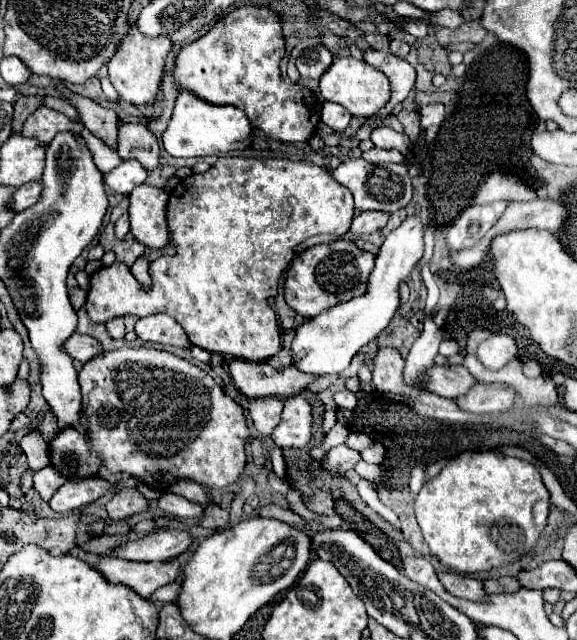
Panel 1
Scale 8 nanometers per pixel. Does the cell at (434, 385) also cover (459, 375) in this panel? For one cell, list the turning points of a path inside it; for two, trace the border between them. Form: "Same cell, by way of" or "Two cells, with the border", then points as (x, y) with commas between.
Same cell, by way of (443, 382)

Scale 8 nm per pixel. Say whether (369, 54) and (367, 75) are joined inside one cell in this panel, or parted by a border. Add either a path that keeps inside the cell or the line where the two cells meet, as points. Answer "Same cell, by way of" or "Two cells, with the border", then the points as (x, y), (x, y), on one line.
Two cells, with the border (364, 60), (372, 65), (372, 67), (382, 71), (390, 82), (390, 100), (383, 110), (379, 110), (375, 114)

